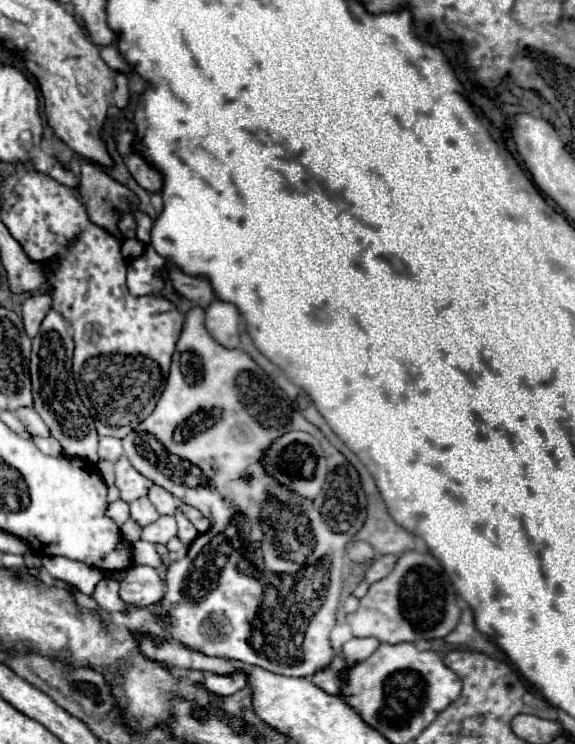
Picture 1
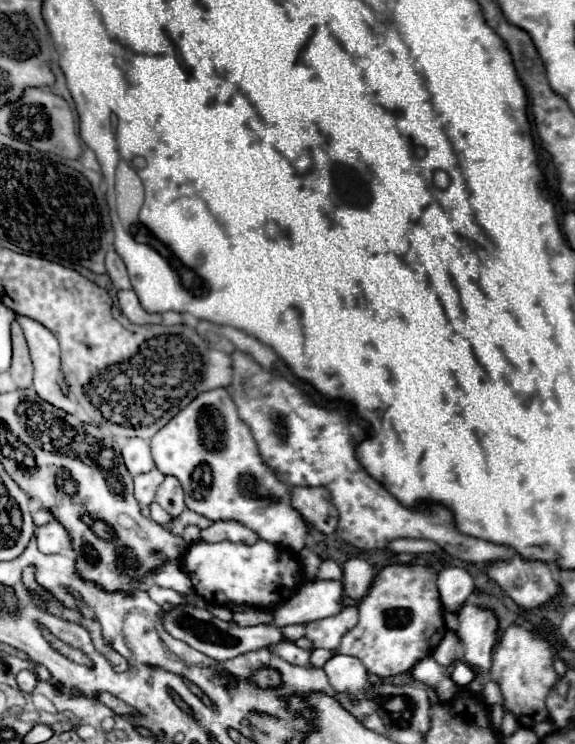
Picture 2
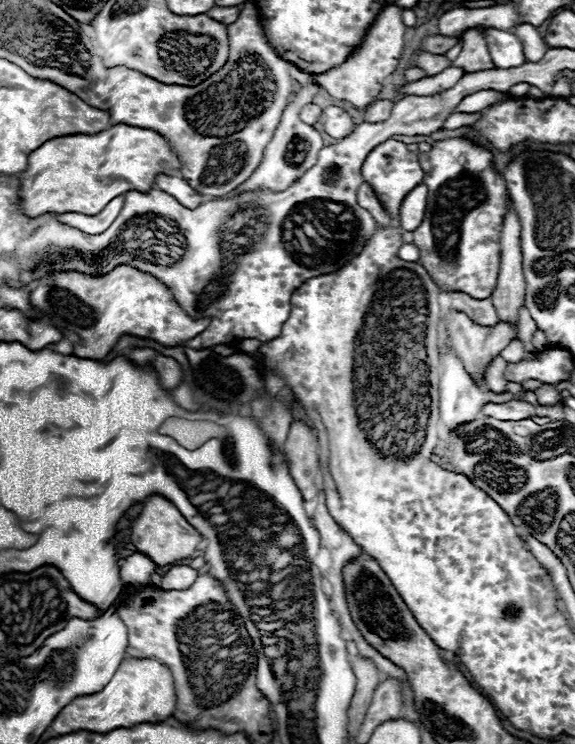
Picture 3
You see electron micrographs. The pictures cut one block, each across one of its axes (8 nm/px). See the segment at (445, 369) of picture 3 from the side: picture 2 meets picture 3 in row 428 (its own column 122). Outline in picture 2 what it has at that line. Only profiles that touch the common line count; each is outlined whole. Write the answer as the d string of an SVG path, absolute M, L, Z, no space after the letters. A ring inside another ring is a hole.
M130 438L122 446L122 456L126 462L126 468L130 470L132 476L150 472L154 468L154 460L150 454L150 444L142 438Z

